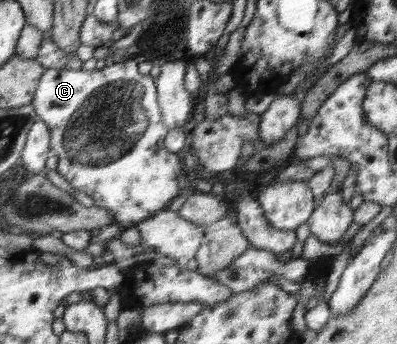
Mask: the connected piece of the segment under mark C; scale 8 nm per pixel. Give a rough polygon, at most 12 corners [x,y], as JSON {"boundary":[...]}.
{"boundary":[[133,59],[46,68],[31,104],[70,186],[126,229],[182,168]]}

